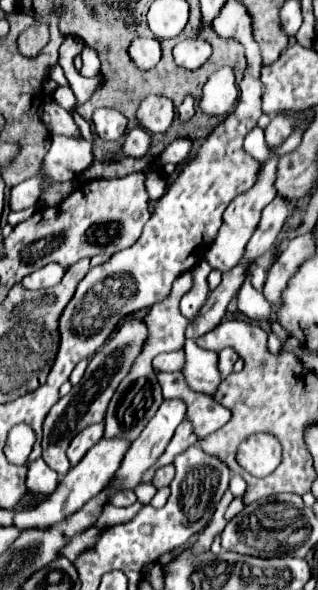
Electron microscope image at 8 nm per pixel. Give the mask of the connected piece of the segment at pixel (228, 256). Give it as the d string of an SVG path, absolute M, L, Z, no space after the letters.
M265 162L262 165L259 174L260 177L258 177L256 184L248 190L248 192L236 196L236 198L228 204L228 208L226 208L226 212L224 212L224 224L222 224L222 228L220 228L214 244L212 244L212 246L208 248L208 252L206 252L206 260L208 260L208 264L210 264L212 268L216 268L216 270L220 270L220 272L226 272L226 270L230 270L232 266L236 266L236 264L240 262L240 258L244 256L246 244L248 244L250 236L254 234L254 230L256 230L256 226L258 226L260 222L262 208L267 206L277 195L274 186L277 165L278 162Z

